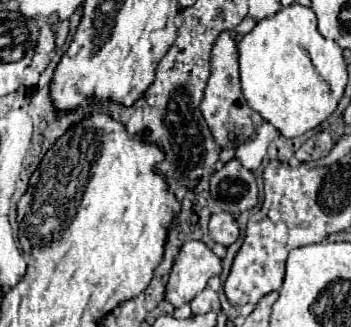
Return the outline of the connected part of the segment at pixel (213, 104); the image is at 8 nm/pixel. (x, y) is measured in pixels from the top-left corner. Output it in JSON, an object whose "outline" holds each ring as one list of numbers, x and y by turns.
{"outline":[[221,31,219,39,215,39,211,49,211,75,207,79,205,97,201,101,201,113,213,133,213,139,223,149,235,149,237,145,245,143,253,133,255,125,265,123,259,113,251,111,247,101,243,99,241,85,239,85,239,65,237,65,237,41,231,37,231,31]]}

